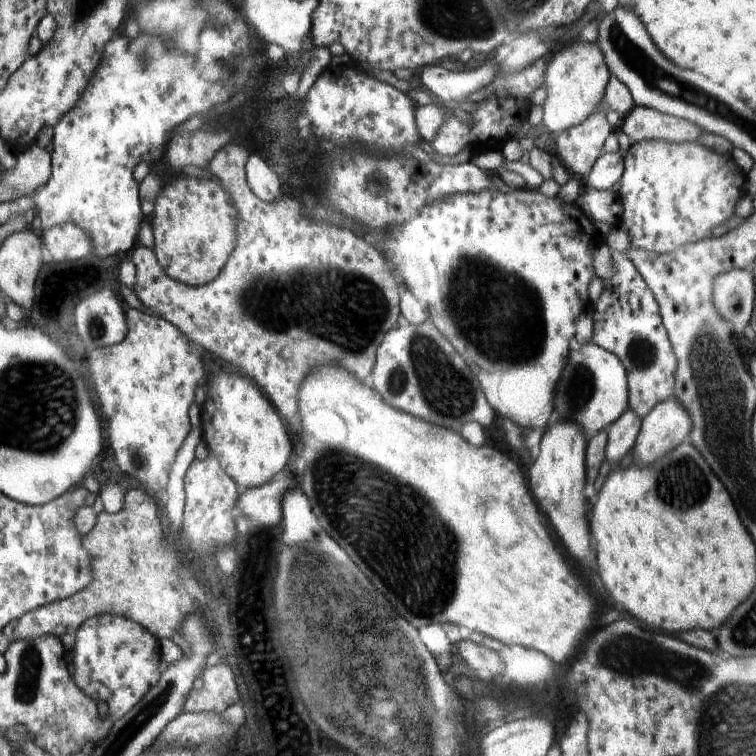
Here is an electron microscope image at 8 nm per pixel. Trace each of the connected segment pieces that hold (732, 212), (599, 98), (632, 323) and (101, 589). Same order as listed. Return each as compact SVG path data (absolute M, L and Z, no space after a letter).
M660 139L640 141L630 145L624 158L624 170L622 178L620 178L620 190L618 192L620 204L622 204L622 218L618 224L626 228L632 247L644 248L648 252L660 252L660 254L662 252L672 252L676 248L683 247L684 244L692 244L692 242L710 238L712 232L716 232L716 228L720 228L720 224L728 224L728 220L732 220L732 216L736 216L736 208L740 208L740 200L744 200L744 196L748 196L747 190L748 172L743 171L729 153L716 152L697 142L675 143Z
M579 38L551 54L547 79L544 80L546 100L542 105L544 115L540 129L560 134L568 128L582 124L592 114L596 114L603 102L603 96L610 82L610 73L600 52L598 43L582 42Z
M610 251L610 254L614 260L614 273L611 278L601 280L602 294L593 304L591 317L594 330L590 340L608 352L616 353L623 361L630 393L628 408L644 418L656 404L674 395L676 356L662 324L654 294L642 280L640 271L636 270L628 254L618 251Z
M140 485L124 494L124 508L120 512L103 512L97 516L96 526L84 535L84 545L93 557L95 570L91 586L78 595L22 615L17 620L14 639L76 634L88 619L104 614L124 616L137 622L158 640L172 639L180 634L184 619L194 614L194 600L184 581L186 560L182 558L178 562L168 548L170 542L166 542L162 536L156 502L144 492L144 487Z

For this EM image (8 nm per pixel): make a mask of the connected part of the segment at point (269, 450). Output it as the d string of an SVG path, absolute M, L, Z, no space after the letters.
M230 370L217 373L206 387L210 387L210 392L202 405L201 419L202 436L208 450L219 457L228 476L239 484L240 492L270 483L276 474L284 470L292 452L292 444L280 416L252 382Z

